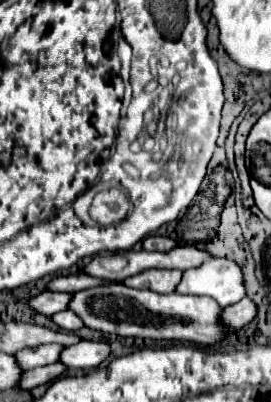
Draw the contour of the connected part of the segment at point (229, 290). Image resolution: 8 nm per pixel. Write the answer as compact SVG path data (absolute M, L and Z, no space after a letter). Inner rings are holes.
M207 259L197 269L183 271L177 287L183 295L209 295L221 307L229 307L245 297L243 271L233 259Z

